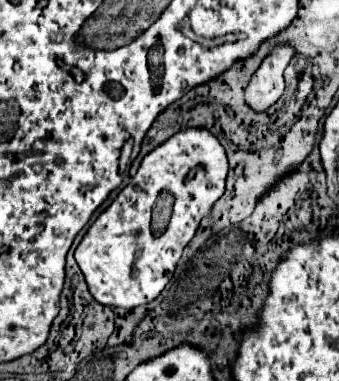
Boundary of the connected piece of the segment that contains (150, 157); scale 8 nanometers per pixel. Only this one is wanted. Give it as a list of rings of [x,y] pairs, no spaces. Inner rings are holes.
[[[187,128],[183,132],[177,132],[165,144],[161,144],[151,154],[147,154],[133,182],[125,186],[119,192],[119,196],[113,200],[113,204],[99,214],[99,218],[89,226],[87,234],[83,236],[83,240],[79,242],[75,250],[75,260],[85,276],[91,296],[103,306],[127,308],[127,310],[155,300],[163,292],[167,282],[171,280],[175,266],[181,258],[181,252],[195,236],[199,222],[209,214],[213,204],[223,196],[227,168],[229,168],[227,156],[219,140],[213,138],[211,132],[199,130],[199,128]],[[161,192],[173,194],[175,204],[173,204],[173,216],[171,216],[167,230],[161,236],[155,236],[151,232],[151,208],[157,202]]]

